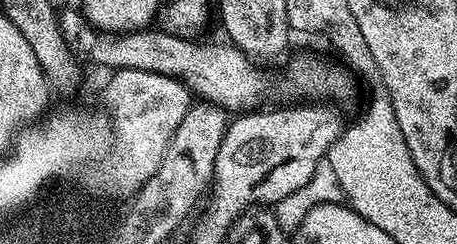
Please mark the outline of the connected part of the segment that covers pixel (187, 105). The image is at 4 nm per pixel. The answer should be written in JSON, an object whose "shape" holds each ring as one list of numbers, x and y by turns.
{"shape":[[116,69,110,74,107,86,103,89,103,109,115,115,117,132,119,132,119,168,117,187,119,193,125,189,134,189,135,185,142,187,161,167,161,159,185,115,191,110,193,94,183,82,169,75,157,75,153,71,137,71,136,69]]}

